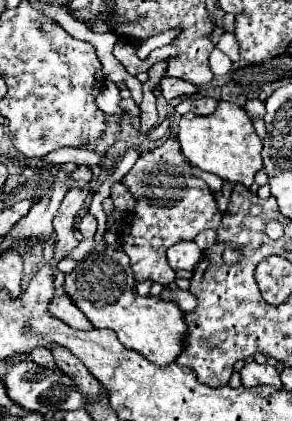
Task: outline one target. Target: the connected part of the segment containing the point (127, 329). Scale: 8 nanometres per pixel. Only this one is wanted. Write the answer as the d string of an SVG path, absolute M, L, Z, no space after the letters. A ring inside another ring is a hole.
M121 241L107 245L99 253L91 253L71 273L65 273L63 289L65 295L83 311L83 315L97 329L113 329L123 343L123 347L143 353L149 361L157 365L167 365L181 353L181 335L187 325L183 323L183 313L175 303L161 301L151 295L135 293L135 277L129 265L129 257L121 251Z

